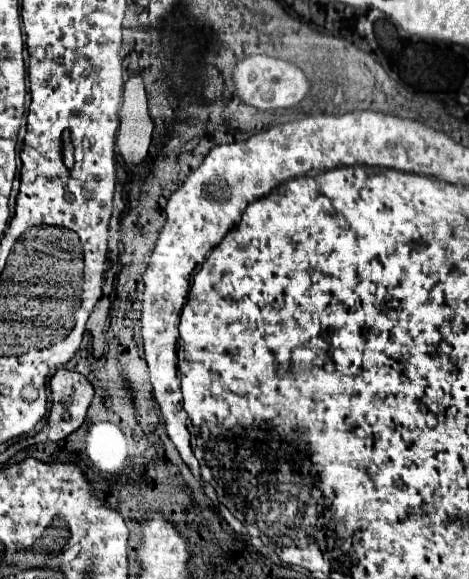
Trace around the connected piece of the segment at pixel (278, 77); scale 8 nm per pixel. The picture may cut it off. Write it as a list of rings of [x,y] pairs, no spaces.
[[[252,53],[240,59],[232,71],[232,81],[234,81],[234,89],[240,101],[260,111],[276,111],[276,109],[294,107],[310,91],[310,83],[306,75],[296,65],[276,59],[268,53]]]

